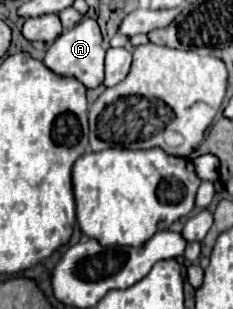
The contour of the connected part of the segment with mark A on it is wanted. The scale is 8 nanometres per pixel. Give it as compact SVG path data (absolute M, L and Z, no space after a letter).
M85 17L79 25L75 25L73 29L61 33L53 45L47 49L47 55L43 59L43 63L57 75L61 77L73 77L73 79L79 79L87 89L95 89L103 83L103 77L105 77L105 49L101 47L101 31L99 31L99 25Z

